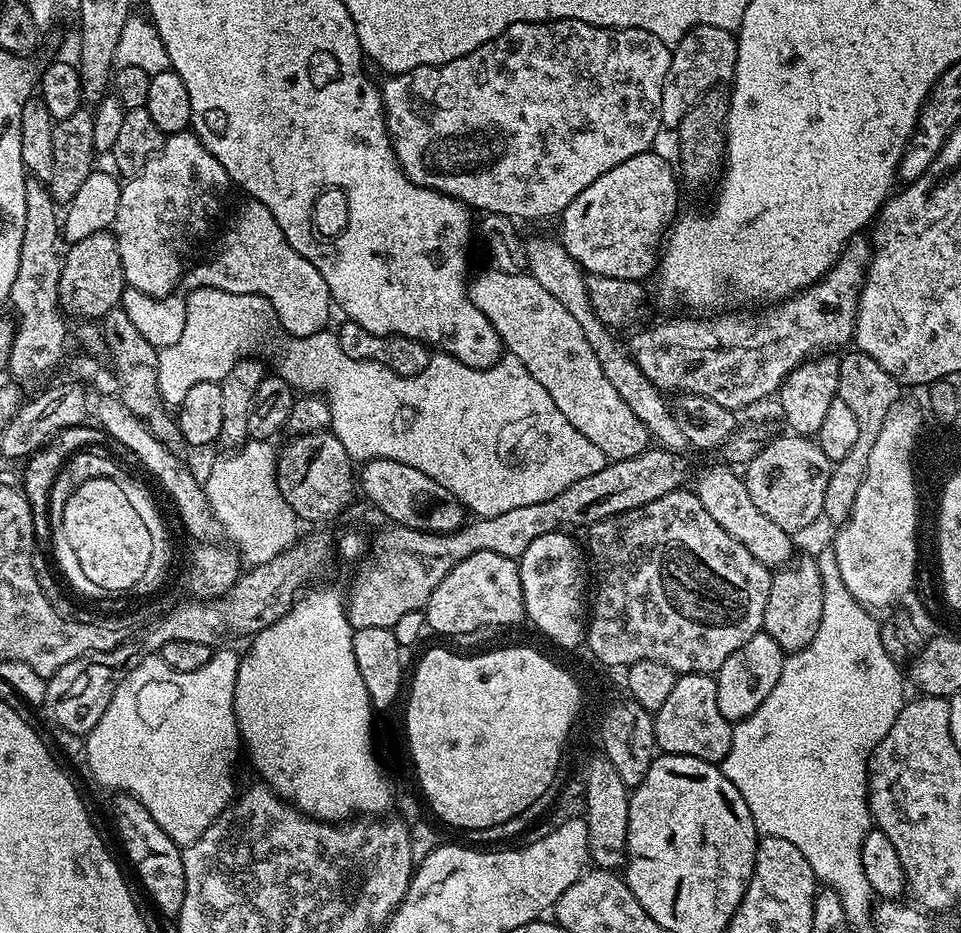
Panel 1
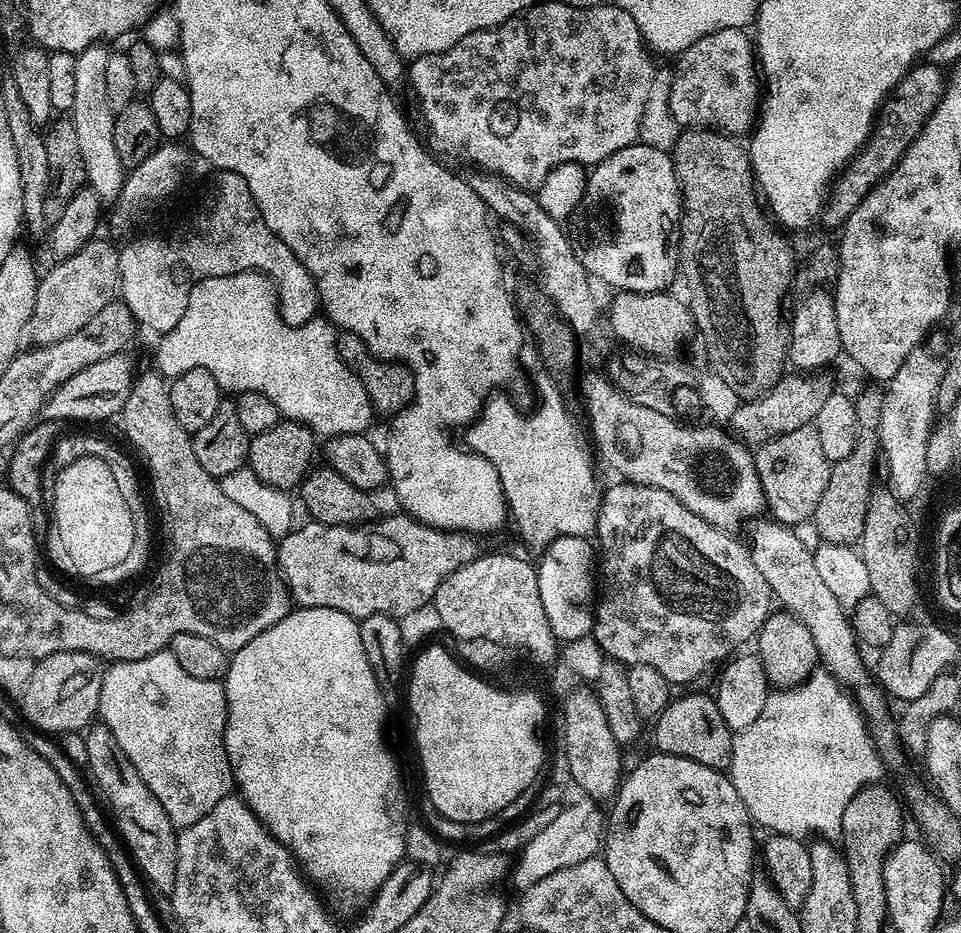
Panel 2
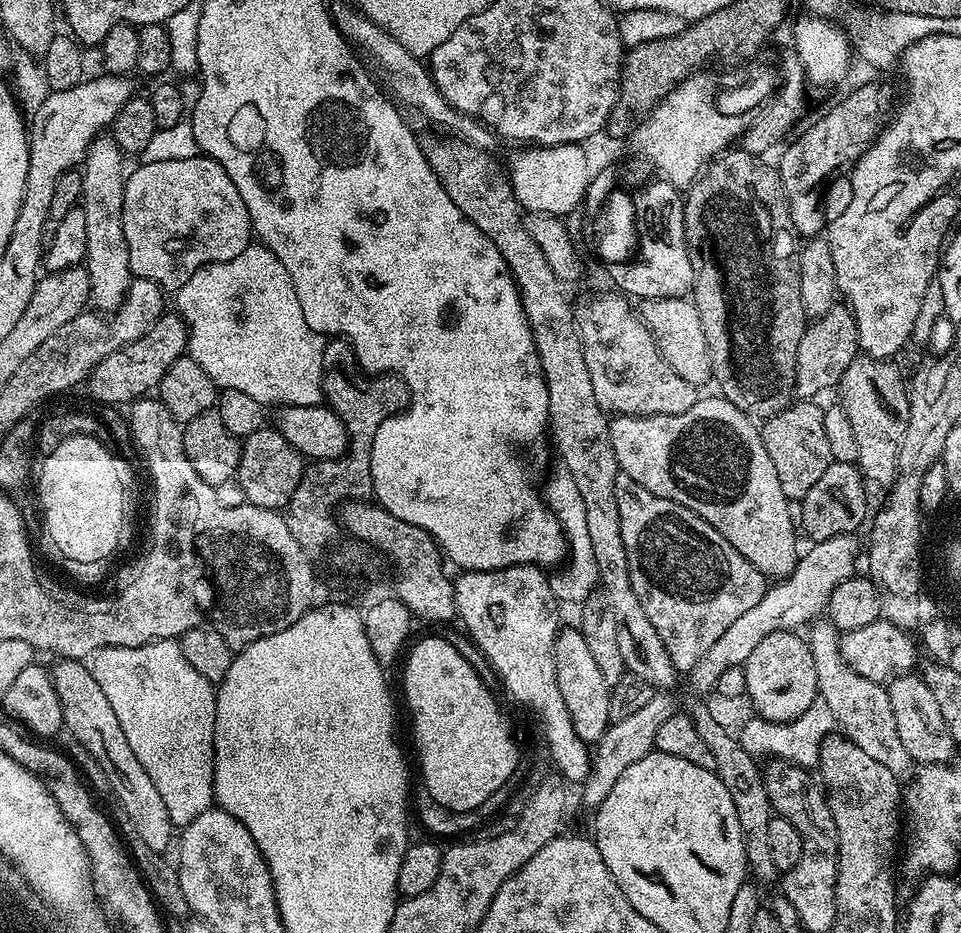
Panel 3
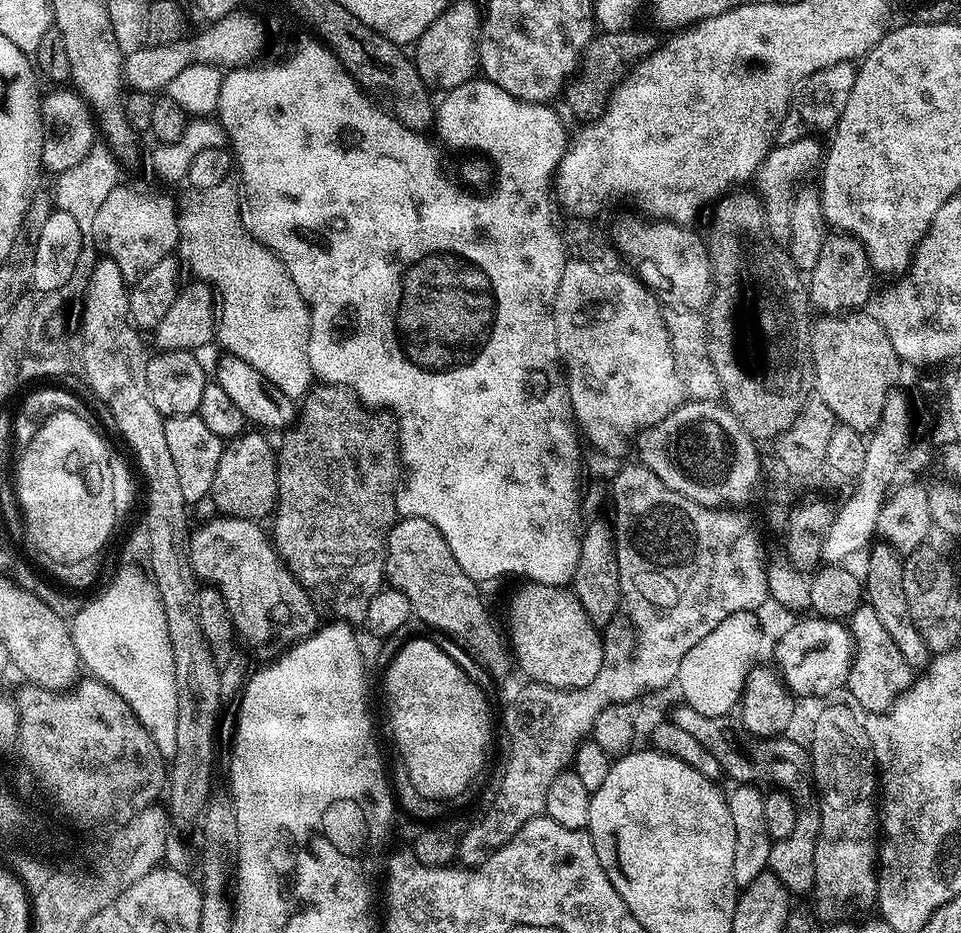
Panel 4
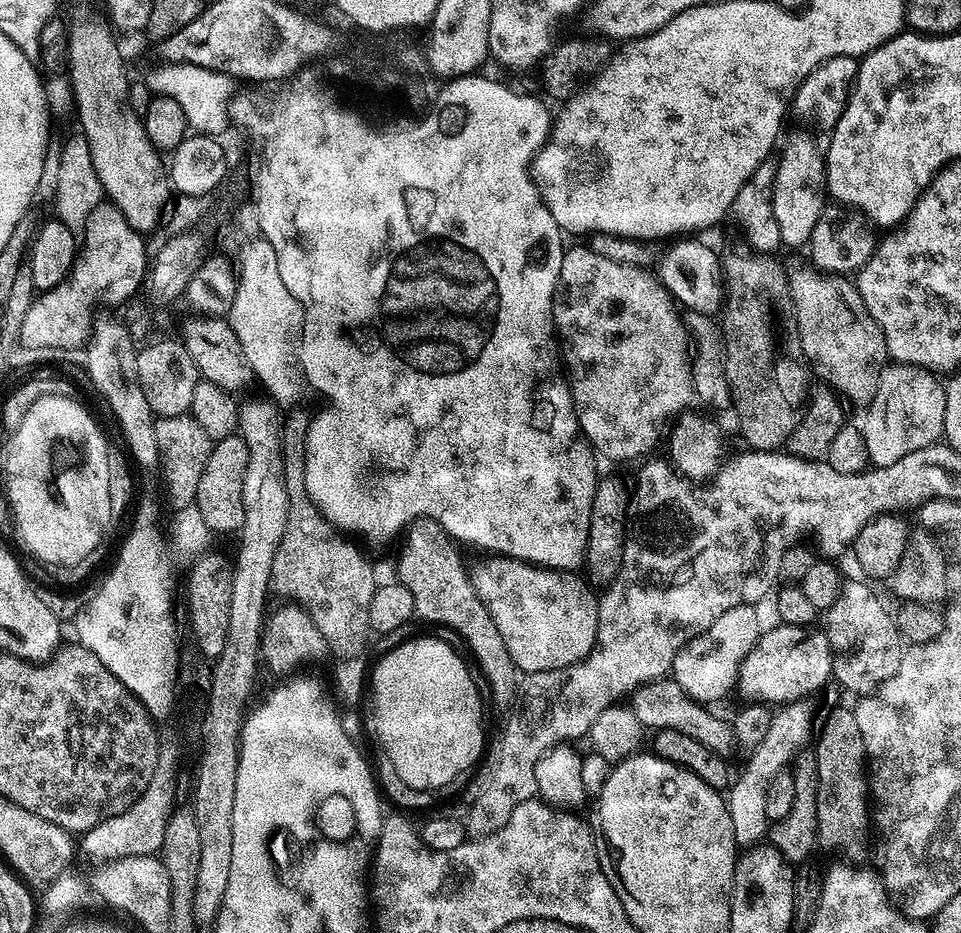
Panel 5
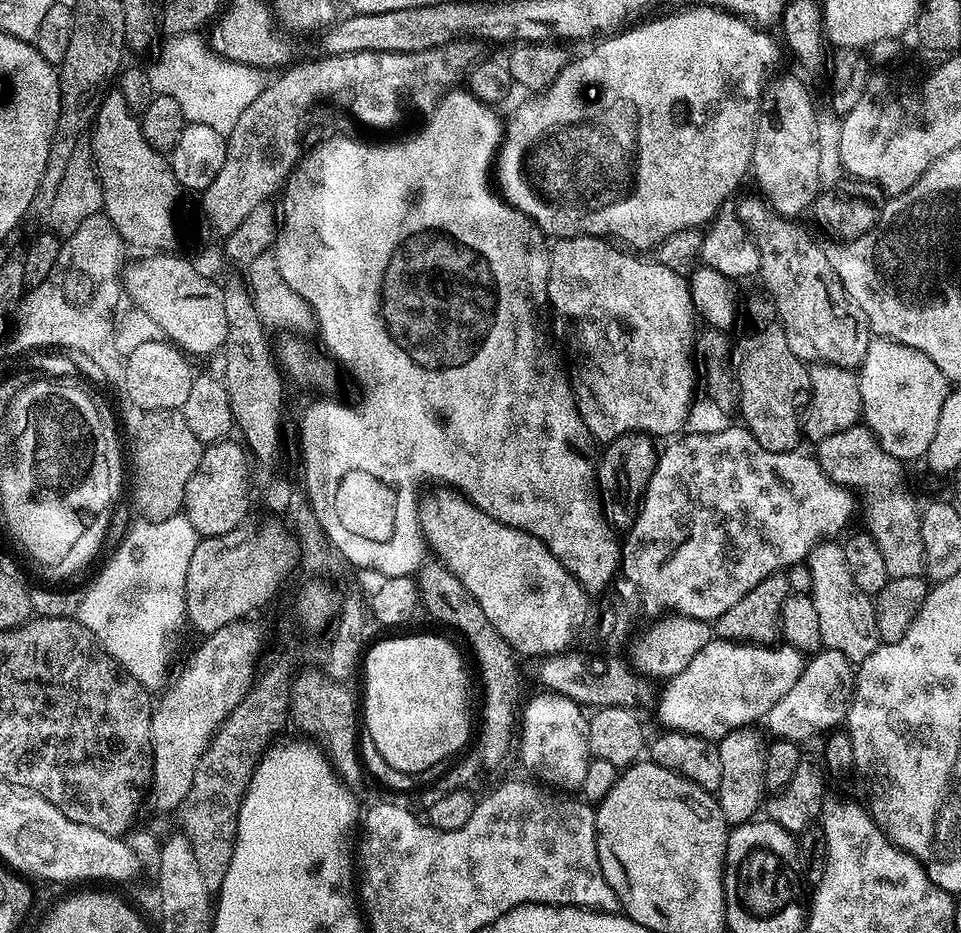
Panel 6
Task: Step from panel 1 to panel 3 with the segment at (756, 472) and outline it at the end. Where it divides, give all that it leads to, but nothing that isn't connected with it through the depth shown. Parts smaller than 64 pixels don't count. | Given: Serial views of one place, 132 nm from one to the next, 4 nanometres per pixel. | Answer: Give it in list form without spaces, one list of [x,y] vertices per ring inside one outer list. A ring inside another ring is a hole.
[[[793,402],[778,414],[767,417],[760,428],[760,436],[764,440],[766,454],[774,458],[774,470],[778,470],[782,494],[786,494],[789,501],[800,502],[833,462],[826,439],[824,408],[816,402]]]

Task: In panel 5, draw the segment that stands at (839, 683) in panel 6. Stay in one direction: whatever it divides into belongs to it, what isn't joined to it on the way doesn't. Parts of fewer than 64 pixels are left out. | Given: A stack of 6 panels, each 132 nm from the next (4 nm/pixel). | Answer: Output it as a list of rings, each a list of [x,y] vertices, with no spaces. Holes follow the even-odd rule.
[[[807,699],[795,700],[793,704],[785,704],[773,715],[770,722],[770,730],[766,730],[766,738],[754,749],[751,749],[748,765],[740,777],[731,781],[726,792],[726,803],[730,810],[730,826],[734,826],[734,838],[737,845],[755,846],[767,837],[770,821],[766,818],[766,790],[770,790],[770,782],[779,772],[785,771],[795,761],[801,752],[809,747],[814,736],[814,724],[812,728],[812,708]]]

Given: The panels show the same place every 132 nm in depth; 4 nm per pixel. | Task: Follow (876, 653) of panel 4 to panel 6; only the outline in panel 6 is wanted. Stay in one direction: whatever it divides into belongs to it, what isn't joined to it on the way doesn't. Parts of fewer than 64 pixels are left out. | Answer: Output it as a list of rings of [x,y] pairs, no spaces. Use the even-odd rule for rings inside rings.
[[[821,542],[809,552],[806,563],[812,579],[810,595],[822,625],[823,647],[838,650],[853,662],[865,660],[882,643],[876,625],[876,606],[873,597],[854,586],[843,547],[836,542]]]

